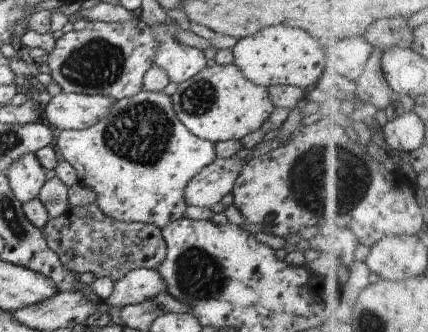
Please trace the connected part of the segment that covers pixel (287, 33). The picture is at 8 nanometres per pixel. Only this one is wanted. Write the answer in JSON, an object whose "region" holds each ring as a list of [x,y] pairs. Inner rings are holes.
{"region":[[[270,26],[254,36],[238,40],[233,48],[233,58],[233,64],[240,68],[247,80],[269,92],[274,86],[296,86],[312,96],[319,79],[326,72],[320,44],[308,32],[288,26]]]}

